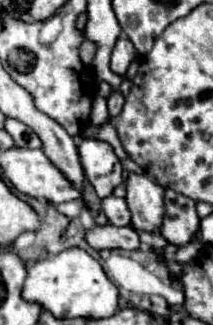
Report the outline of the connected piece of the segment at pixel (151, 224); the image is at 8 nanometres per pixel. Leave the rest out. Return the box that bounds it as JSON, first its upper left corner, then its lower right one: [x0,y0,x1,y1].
[126,175,164,231]

